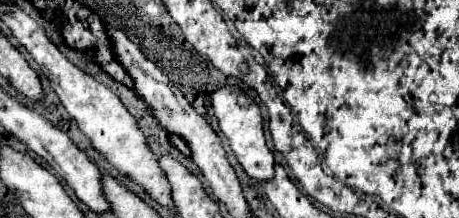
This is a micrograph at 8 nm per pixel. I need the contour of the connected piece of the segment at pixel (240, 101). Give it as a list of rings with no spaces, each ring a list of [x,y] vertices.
[[[236,85],[218,87],[216,91],[210,93],[210,99],[212,99],[214,115],[218,117],[218,123],[220,123],[220,131],[228,137],[230,149],[234,151],[238,163],[244,167],[248,177],[252,177],[256,181],[272,179],[272,175],[274,175],[274,155],[266,145],[264,125],[262,125],[262,115],[260,115],[258,105]]]

